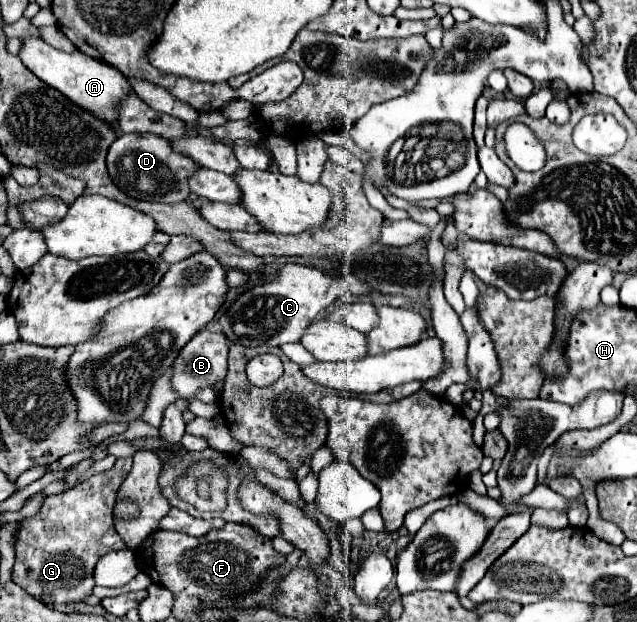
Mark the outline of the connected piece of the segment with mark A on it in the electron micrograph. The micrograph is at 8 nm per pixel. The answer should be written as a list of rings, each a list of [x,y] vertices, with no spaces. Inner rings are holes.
[[[23,37],[21,41],[23,41],[23,45],[19,51],[19,57],[31,73],[35,73],[43,83],[61,91],[73,103],[91,111],[99,119],[105,119],[107,123],[113,123],[113,125],[117,123],[115,103],[119,103],[127,93],[131,93],[131,85],[115,67],[111,67],[103,61],[91,59],[89,55],[83,55],[77,49],[73,53],[63,53],[63,51],[51,47],[49,43],[45,43],[41,37]]]

